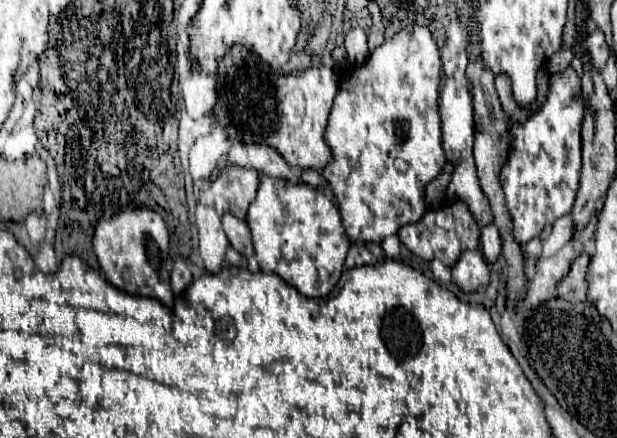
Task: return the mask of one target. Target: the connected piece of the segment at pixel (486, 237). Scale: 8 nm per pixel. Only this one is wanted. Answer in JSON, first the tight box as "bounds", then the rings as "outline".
{"bounds":[481,224,501,262],"outline":[[[487,224],[481,230],[481,254],[485,262],[495,262],[501,252],[501,238],[495,224]]]}

